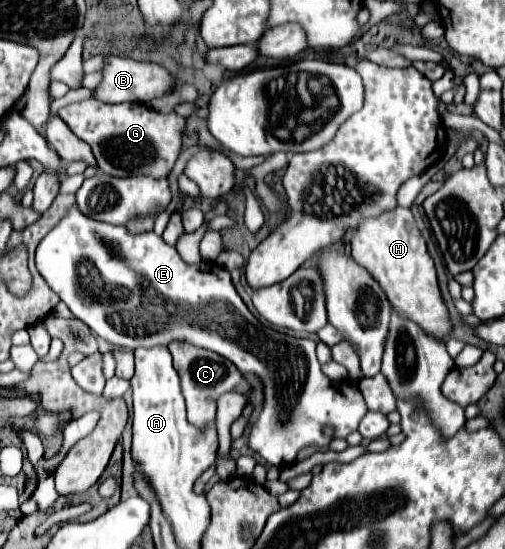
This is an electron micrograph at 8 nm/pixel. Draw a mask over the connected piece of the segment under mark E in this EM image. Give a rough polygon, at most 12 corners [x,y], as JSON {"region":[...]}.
{"region":[[77,206],[37,246],[49,288],[107,342],[187,340],[263,384],[271,466],[367,412],[315,342],[247,310],[215,262]]}

